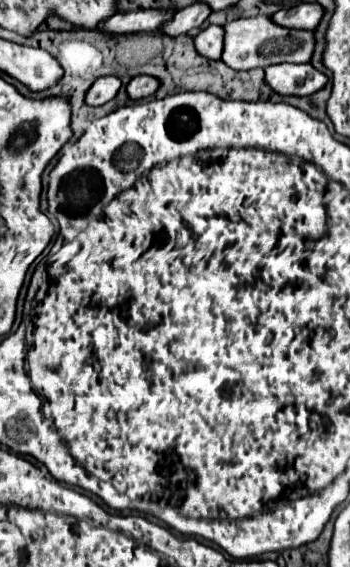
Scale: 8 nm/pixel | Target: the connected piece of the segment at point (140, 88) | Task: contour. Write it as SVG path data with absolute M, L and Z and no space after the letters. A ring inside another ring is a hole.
M135 76L127 84L127 94L131 100L139 100L139 98L147 98L147 96L155 94L159 90L159 86L161 86L161 82L153 76Z

